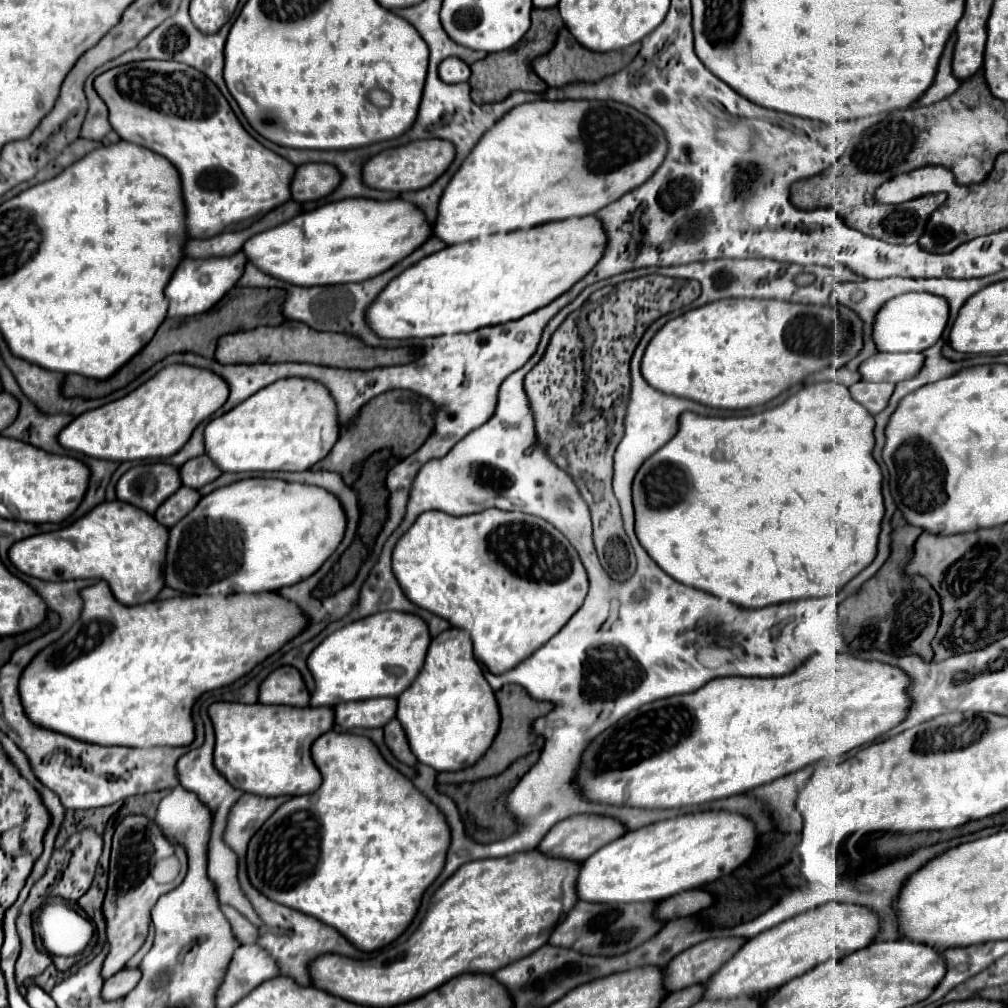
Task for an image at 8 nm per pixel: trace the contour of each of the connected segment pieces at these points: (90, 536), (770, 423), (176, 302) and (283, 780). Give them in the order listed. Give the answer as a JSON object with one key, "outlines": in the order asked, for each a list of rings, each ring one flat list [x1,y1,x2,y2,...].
{"outlines":[[[115,500,115,502,103,502,95,506,89,514,85,514,83,518,79,518,77,522,73,522,63,530,19,540,15,546,11,546,9,558,23,574,49,580,49,582,75,580,75,578,107,580,115,598,127,606,133,606,133,604,145,604,155,600,163,588,161,566,163,566,163,554,167,554,167,534,169,534,169,528,163,528,145,510,139,510,137,506,129,506,125,502]],[[813,382,805,384,799,392,789,396,781,406,769,408,755,416,739,418,713,418,699,416,695,412,683,412,679,420,679,432,651,458,643,462,633,482,633,504,635,504,635,532,647,554,663,568,671,578,681,584,705,590,717,598,729,600,743,608,763,608,771,604,821,598,835,594,849,580,853,580,863,568,867,568,877,556,877,542,881,532,881,520,885,516,883,494,881,494,881,468,873,458,875,436,873,416,851,398,849,388,837,382]],[[243,250,239,254,233,254,231,258,207,258,207,260,195,260,195,258,185,258,179,268,175,270,171,282,165,288,165,296,169,298,169,318,175,316,195,316,201,312,207,312,213,304,217,304,243,276,245,270,245,260]],[[217,702,209,706,215,728,215,768,239,790,259,796,299,796,315,792,323,778,311,758,311,744,333,728,335,710,267,704]]]}

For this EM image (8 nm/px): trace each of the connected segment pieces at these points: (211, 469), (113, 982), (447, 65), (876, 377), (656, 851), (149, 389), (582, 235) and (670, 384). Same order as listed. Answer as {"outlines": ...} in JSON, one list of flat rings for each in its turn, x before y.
{"outlines":[[[207,454,197,456,197,458,191,458,189,462,185,462,181,466,181,482,183,482,183,486,197,488,197,490,201,486,213,482,221,474,223,472,215,464,211,464,211,458,207,458]],[[123,968,119,970,119,974,113,974,105,986,103,986,103,998,105,1000,117,1000,127,996,139,982,141,974,139,968]],[[455,56,445,58,445,60,439,64,439,78,441,78,443,82,447,82,447,84,467,82,469,76,471,76,469,66,467,66,463,60,455,58]],[[877,352,859,368,867,382,903,382,913,378,925,362,923,352]],[[707,810,695,814,683,814,669,820,661,820,639,830,631,830,615,842,599,848,593,856,589,856,579,872,577,896,585,902,647,902,647,900,663,900,671,894,679,894,683,890,693,890,703,884,715,882,717,878,731,874,743,862,749,860,757,844,757,828,755,822,725,810]],[[171,364,127,396,77,416,63,428,59,442,69,450,117,462,167,458,179,452,193,430,223,406,227,394,227,382,219,374,189,364]],[[595,216,567,218,527,228,527,232,495,232,459,242,393,278,369,306,367,322,381,338,429,338,519,320,551,304,589,274,603,248,607,248,607,234]],[[729,298,693,308,669,320,649,342,641,372,643,378,657,390,681,398,695,400,711,408,743,410,761,406,795,384,801,384,809,374,825,368,841,368,853,360,863,348,863,320,843,306,843,320,839,310,825,304,795,304,783,300,753,300]]]}

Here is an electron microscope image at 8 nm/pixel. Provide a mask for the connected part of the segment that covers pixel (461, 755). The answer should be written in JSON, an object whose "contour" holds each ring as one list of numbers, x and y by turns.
{"contour":[[449,628,431,640,423,670,397,700,397,718,407,732,413,754,437,772,473,766,489,750,499,730,501,716,495,692,473,656,469,634,461,628]]}

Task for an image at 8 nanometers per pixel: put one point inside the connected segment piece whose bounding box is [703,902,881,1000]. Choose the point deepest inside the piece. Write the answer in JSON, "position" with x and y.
{"position":[833,930]}

